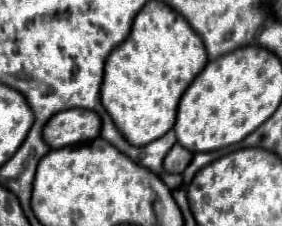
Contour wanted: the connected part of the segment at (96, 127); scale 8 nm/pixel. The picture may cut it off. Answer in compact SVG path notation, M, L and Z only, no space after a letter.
M68 109L56 113L44 127L44 141L52 149L88 143L100 135L102 121L94 111Z

